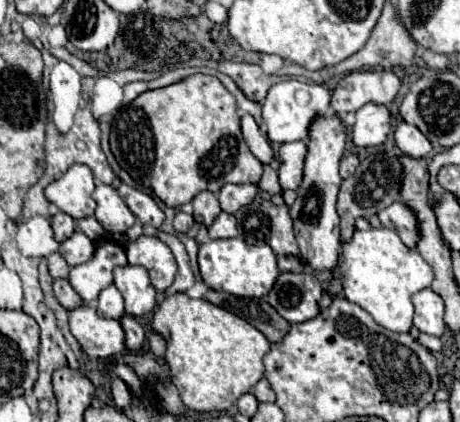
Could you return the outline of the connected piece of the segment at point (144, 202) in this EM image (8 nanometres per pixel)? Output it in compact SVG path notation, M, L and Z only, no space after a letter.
M123 182L117 184L115 188L117 188L119 196L125 200L125 204L129 206L129 210L137 216L137 220L141 224L149 224L153 228L159 228L161 226L165 214L159 210L159 206L155 204L155 200L149 194L141 192L137 188L131 188L131 186L123 184Z

